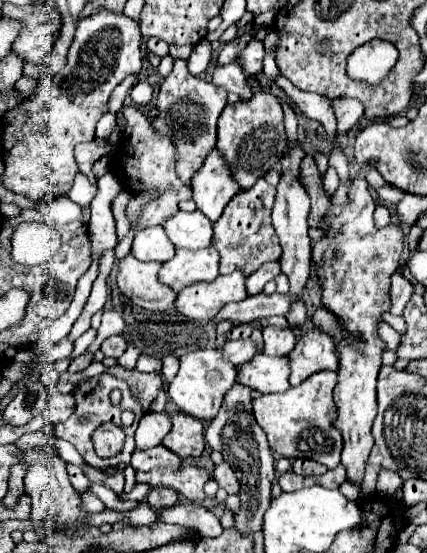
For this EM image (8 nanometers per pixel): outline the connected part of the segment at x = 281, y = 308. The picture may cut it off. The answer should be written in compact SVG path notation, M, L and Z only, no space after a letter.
M258 293L252 295L240 303L230 303L226 305L218 315L216 315L216 323L222 319L232 319L236 323L248 323L254 319L262 319L262 317L272 317L272 315L286 315L292 307L292 303L300 301L300 297L292 297L290 293L280 295L280 293Z

